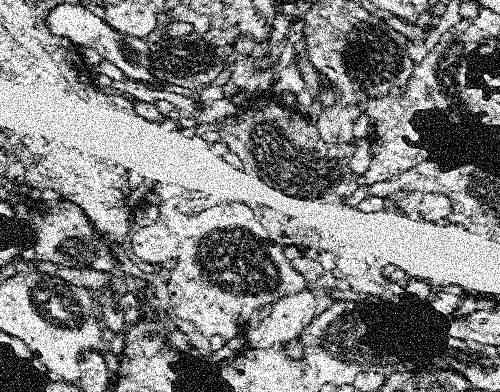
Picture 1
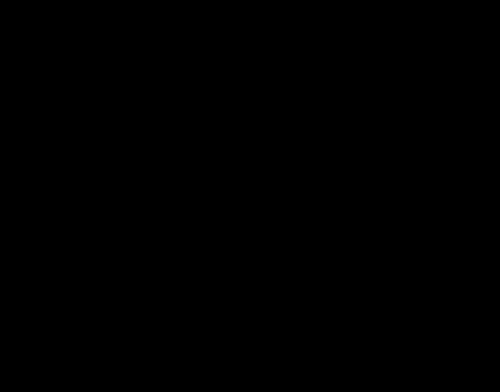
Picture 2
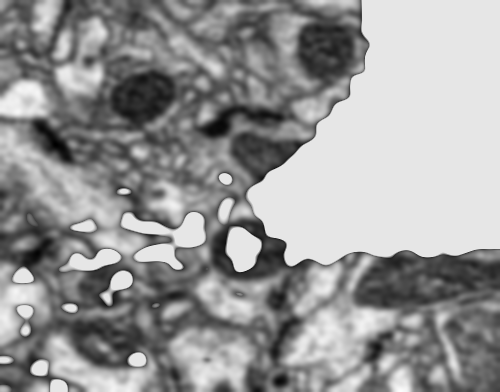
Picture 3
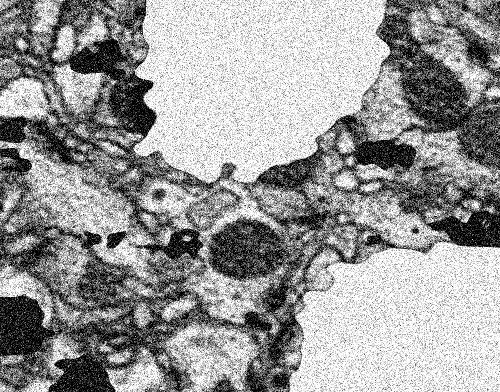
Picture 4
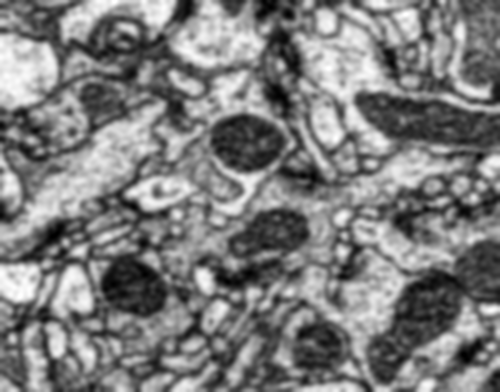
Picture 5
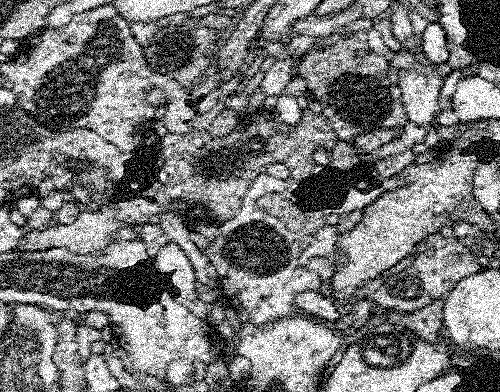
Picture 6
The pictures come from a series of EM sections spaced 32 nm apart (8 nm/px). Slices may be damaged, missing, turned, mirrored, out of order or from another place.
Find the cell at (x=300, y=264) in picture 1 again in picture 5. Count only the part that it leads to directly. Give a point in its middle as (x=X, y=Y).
(x=347, y=160)

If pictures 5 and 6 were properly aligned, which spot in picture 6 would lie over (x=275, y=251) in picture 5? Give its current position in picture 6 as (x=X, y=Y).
(x=220, y=142)

